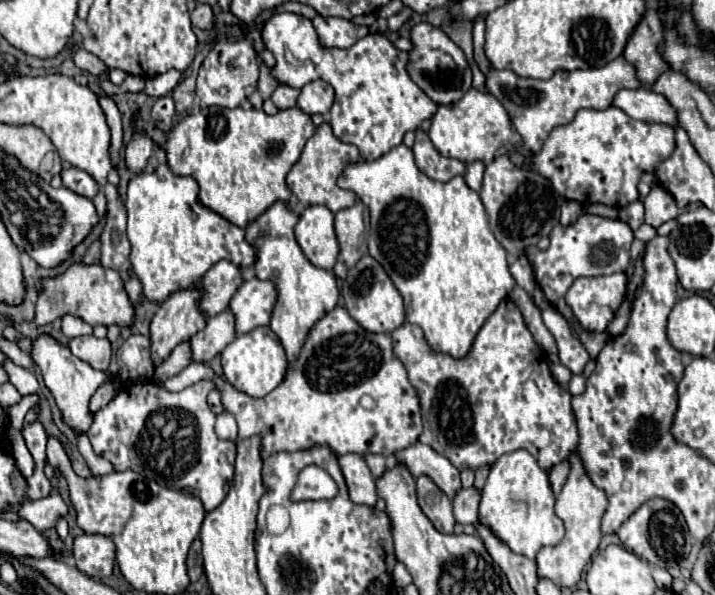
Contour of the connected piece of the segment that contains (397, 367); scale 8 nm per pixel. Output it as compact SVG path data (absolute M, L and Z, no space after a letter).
M336 306L336 310L328 312L322 320L314 324L310 330L306 344L300 352L300 358L290 366L286 380L272 390L266 398L250 398L244 392L234 390L224 378L218 378L214 370L206 364L192 362L182 370L182 374L176 374L174 378L160 380L158 384L164 390L178 392L188 388L194 382L200 382L204 378L214 378L218 390L222 392L224 408L234 414L238 422L238 436L250 438L254 434L262 434L262 456L266 458L272 452L286 450L304 450L318 444L328 444L338 456L354 452L354 454L384 454L392 456L396 450L402 450L410 444L414 444L422 434L422 412L420 412L420 398L418 390L410 386L410 378L406 374L406 368L398 360L398 356L392 354L392 336L390 334L368 334L364 332L354 318L350 318L346 308Z

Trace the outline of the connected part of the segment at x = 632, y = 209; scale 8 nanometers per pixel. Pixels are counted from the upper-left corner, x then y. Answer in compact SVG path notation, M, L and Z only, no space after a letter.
M636 200L636 202L632 202L630 206L622 208L622 210L620 210L620 220L626 222L632 230L636 230L636 228L644 222L644 206L642 206L642 202Z

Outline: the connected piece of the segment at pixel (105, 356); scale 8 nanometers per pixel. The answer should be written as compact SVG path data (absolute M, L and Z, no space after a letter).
M80 336L72 338L68 348L76 358L90 364L96 370L106 370L110 364L110 342L106 338L94 338L94 336Z

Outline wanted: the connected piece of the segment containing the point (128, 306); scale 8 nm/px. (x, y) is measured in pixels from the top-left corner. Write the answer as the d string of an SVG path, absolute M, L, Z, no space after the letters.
M74 264L70 266L62 276L50 278L42 282L42 294L38 296L36 304L36 326L44 326L46 322L54 322L54 318L60 318L64 314L76 314L90 326L120 326L120 328L130 328L134 324L134 304L128 298L128 292L124 290L124 280L120 272L104 268L100 264L94 266L84 266L84 264Z

